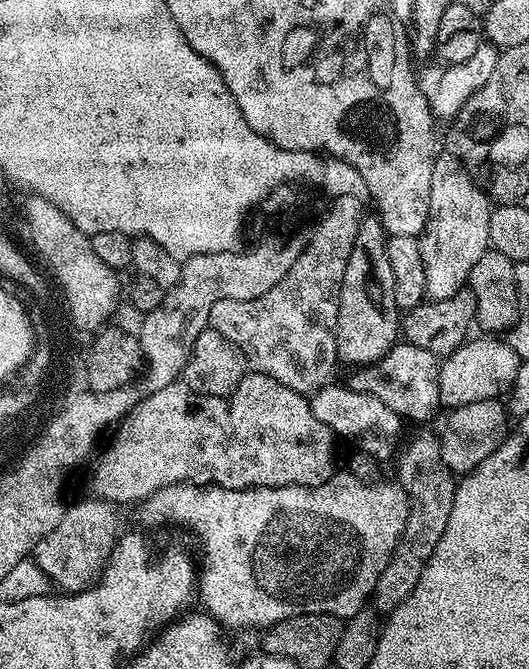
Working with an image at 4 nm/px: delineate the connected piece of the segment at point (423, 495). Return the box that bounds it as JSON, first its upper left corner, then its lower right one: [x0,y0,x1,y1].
[374,431,457,605]

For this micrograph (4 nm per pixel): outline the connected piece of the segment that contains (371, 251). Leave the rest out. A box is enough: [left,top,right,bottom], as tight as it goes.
[336,215,402,366]

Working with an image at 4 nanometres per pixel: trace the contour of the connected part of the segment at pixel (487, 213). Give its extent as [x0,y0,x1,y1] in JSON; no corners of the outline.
[418,154,493,300]

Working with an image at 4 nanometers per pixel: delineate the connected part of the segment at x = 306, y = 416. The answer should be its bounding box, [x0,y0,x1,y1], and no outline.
[92,370,337,505]

